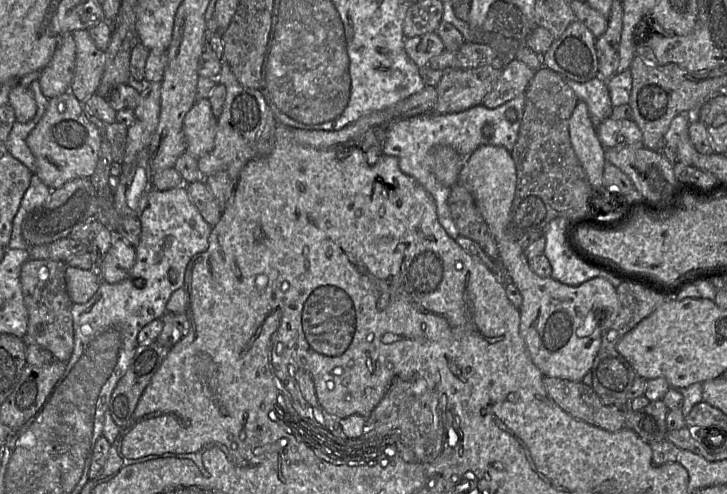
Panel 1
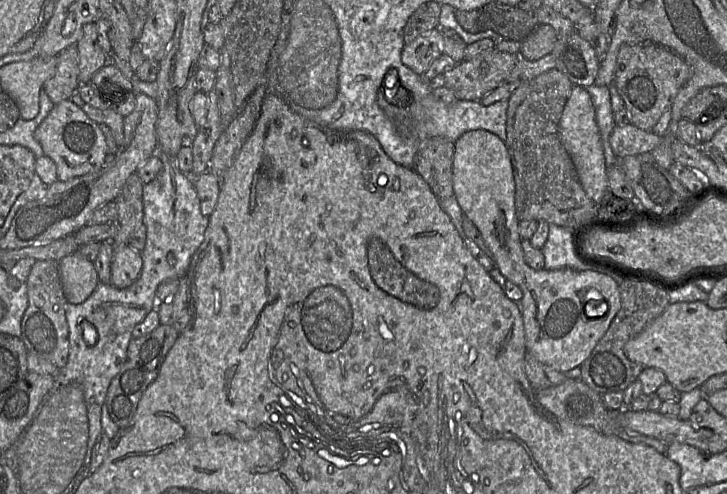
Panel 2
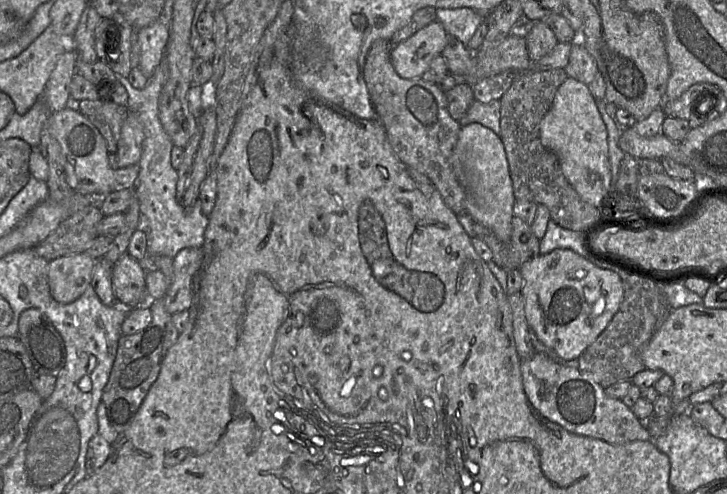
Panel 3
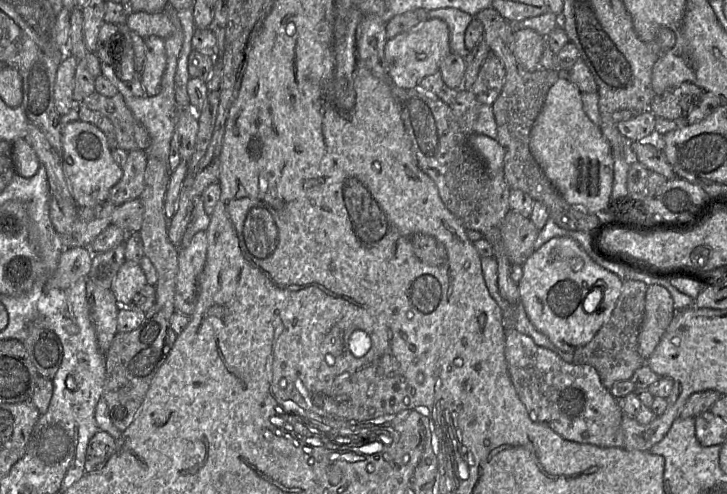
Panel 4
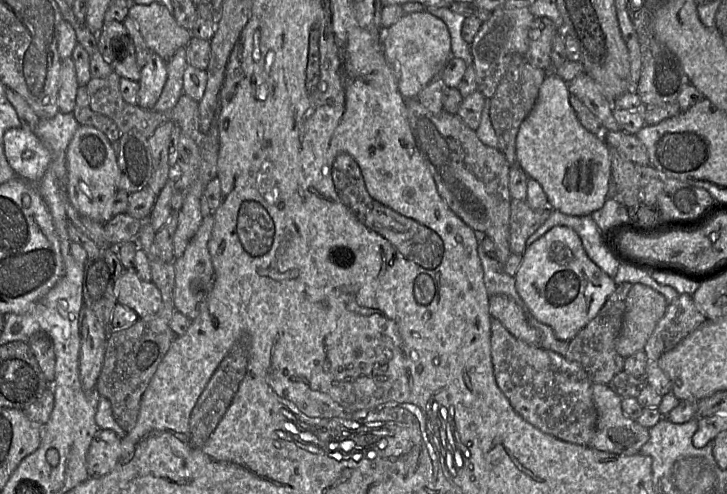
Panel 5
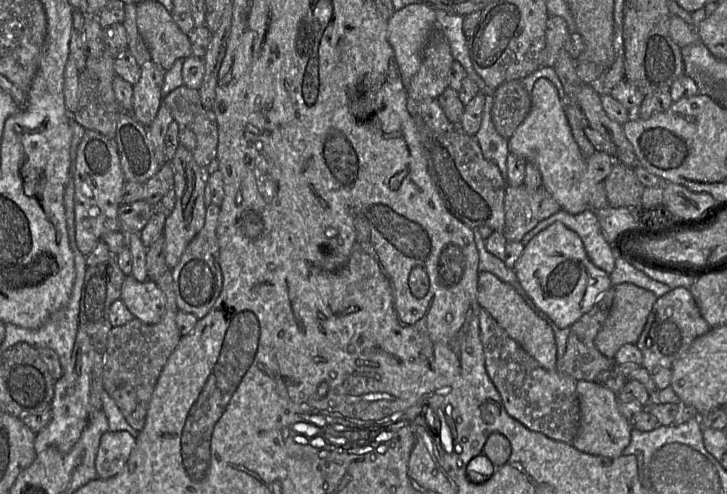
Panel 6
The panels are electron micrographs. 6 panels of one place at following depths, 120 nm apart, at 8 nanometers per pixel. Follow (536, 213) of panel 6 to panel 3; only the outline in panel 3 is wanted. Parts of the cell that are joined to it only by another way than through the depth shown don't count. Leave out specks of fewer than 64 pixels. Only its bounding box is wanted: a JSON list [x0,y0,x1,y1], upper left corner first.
[473,216,540,270]

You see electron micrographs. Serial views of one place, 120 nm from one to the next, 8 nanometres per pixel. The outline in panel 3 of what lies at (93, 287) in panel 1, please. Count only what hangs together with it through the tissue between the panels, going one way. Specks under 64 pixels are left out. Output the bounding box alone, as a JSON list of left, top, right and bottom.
[48,252,96,304]

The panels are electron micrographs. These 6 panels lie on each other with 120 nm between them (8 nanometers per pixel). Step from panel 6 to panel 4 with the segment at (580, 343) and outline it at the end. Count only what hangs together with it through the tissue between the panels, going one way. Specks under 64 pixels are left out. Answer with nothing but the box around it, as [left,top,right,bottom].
[573,280,647,389]

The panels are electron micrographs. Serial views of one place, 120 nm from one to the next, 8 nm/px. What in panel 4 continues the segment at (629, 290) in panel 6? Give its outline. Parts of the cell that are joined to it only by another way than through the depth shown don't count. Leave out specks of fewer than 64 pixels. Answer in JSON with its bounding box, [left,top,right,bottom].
[638,285,676,360]

